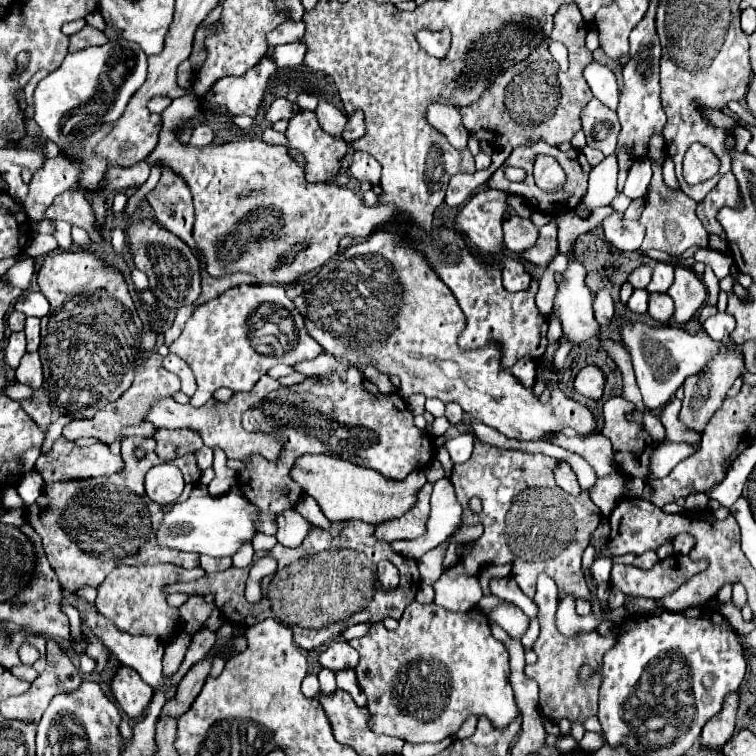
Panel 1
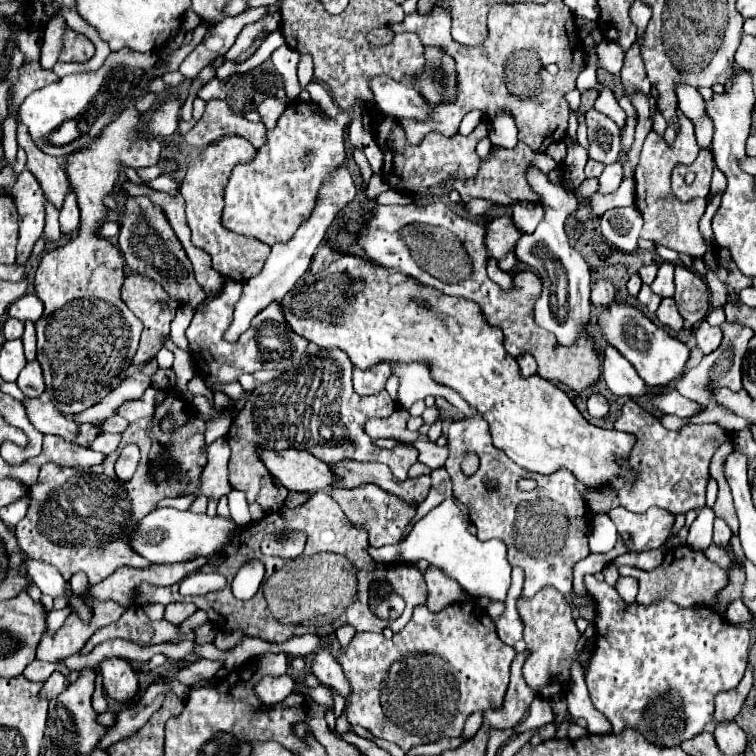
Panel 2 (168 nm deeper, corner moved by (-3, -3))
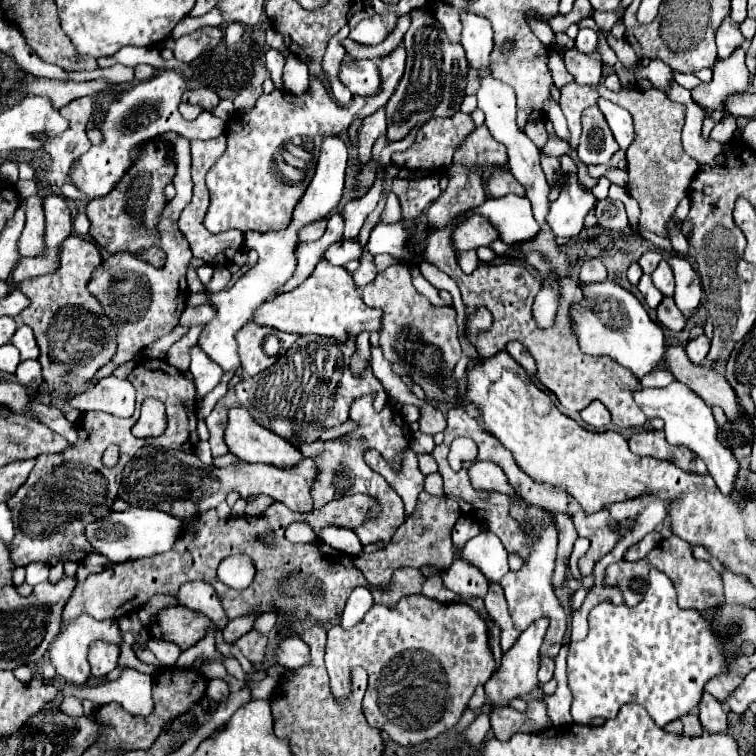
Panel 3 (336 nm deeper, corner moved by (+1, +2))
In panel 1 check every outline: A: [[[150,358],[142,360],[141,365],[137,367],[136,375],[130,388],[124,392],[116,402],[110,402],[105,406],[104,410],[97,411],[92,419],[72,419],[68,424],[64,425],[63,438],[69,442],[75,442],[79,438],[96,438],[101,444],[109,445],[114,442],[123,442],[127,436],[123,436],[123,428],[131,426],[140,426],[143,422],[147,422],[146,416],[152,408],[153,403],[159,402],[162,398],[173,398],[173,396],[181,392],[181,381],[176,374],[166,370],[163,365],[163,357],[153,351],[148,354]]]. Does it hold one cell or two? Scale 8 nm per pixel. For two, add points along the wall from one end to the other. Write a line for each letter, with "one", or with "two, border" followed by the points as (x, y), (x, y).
A: one

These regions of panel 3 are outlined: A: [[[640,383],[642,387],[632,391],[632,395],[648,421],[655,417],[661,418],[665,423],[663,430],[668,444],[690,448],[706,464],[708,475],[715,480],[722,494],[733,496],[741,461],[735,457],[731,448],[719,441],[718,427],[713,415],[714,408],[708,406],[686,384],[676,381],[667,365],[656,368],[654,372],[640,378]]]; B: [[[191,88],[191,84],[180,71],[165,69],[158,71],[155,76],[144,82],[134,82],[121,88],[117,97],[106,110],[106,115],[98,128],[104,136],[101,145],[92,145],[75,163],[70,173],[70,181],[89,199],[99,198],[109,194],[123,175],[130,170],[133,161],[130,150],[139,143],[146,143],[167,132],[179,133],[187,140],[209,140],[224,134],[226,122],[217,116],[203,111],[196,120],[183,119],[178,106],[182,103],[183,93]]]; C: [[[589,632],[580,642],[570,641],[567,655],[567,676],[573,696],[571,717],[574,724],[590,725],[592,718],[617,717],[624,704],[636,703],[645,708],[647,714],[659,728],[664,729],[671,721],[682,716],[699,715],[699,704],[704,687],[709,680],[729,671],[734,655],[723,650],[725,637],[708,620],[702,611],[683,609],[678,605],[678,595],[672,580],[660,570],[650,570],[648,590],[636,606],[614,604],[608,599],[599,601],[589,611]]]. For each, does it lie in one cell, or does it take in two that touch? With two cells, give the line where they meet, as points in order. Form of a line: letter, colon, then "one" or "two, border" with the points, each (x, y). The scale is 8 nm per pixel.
A: two, border (675, 381), (665, 386), (642, 387)
B: one
C: one

